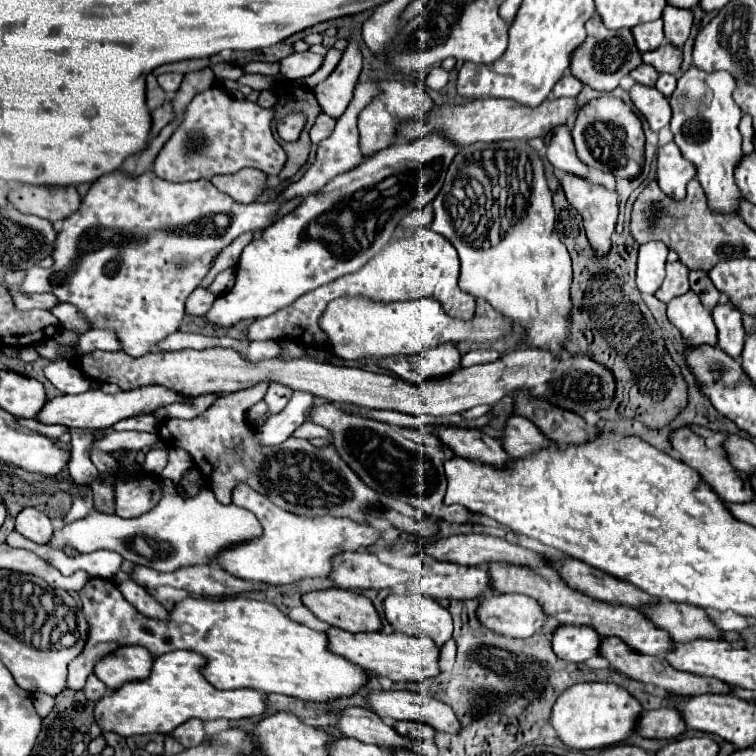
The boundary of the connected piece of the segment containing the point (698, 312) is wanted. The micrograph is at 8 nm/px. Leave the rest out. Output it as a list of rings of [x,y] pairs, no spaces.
[[[693,291],[669,301],[667,317],[681,331],[681,337],[689,347],[717,347],[717,329],[711,311],[703,307]]]

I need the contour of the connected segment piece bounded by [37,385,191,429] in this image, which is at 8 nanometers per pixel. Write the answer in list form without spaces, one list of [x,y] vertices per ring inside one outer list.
[[[147,385],[147,387],[133,389],[133,391],[121,391],[117,395],[107,395],[99,389],[97,391],[89,389],[81,395],[61,395],[61,397],[55,397],[53,401],[47,401],[47,405],[43,405],[43,409],[39,411],[37,419],[45,425],[59,423],[59,425],[65,425],[69,429],[73,429],[73,427],[109,429],[121,419],[155,413],[161,407],[167,407],[167,405],[173,405],[173,403],[187,403],[187,401],[191,401],[189,395],[177,393],[177,391],[173,391],[169,387],[163,387],[163,385]]]

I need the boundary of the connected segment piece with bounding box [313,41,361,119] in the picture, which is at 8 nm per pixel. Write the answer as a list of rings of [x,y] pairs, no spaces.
[[[349,41],[349,47],[345,49],[337,69],[313,89],[317,93],[317,101],[323,113],[327,113],[333,119],[339,119],[345,113],[349,101],[353,99],[353,87],[359,79],[359,73],[361,51],[355,41]]]

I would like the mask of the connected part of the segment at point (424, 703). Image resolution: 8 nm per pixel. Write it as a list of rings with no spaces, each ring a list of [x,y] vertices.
[[[375,691],[367,699],[373,711],[385,721],[421,721],[451,735],[461,731],[461,721],[453,709],[429,695],[413,691]]]

